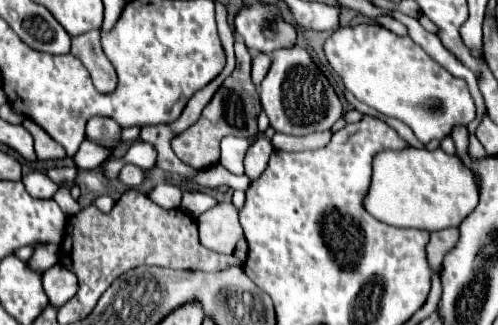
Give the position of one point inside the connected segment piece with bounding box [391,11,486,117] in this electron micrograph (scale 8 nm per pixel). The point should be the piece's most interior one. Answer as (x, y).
(429, 42)

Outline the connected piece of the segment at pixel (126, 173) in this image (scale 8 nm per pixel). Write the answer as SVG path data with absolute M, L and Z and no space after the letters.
M124 165L120 171L120 179L128 187L136 187L142 183L142 169L136 165Z

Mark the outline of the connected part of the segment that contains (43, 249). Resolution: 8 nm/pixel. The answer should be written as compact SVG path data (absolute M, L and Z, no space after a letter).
M38 245L32 259L28 261L28 267L32 271L46 271L58 261L58 245Z

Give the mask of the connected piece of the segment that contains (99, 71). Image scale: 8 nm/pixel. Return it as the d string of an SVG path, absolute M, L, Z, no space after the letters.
M100 31L84 33L82 37L72 39L72 55L82 61L88 69L94 87L100 93L110 93L116 87L116 71L108 57L102 53L100 45Z

